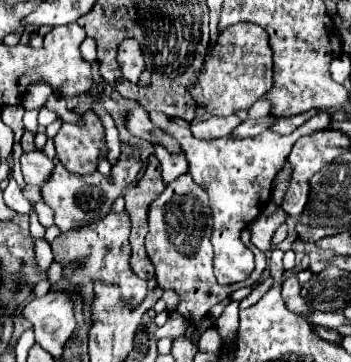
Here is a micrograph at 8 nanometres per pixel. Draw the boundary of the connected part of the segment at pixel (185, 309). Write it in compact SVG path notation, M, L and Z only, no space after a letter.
M188 173L172 181L150 205L149 211L154 211L154 215L148 217L150 233L146 237L146 251L156 267L156 281L162 289L172 289L180 295L178 313L192 325L198 325L216 303L230 297L236 289L254 285L262 275L266 265L266 255L256 249L252 251L255 257L254 271L244 283L234 283L234 285L216 283L216 277L212 273L214 249L210 243L212 213L208 207L208 195L200 185L194 183L194 179Z

